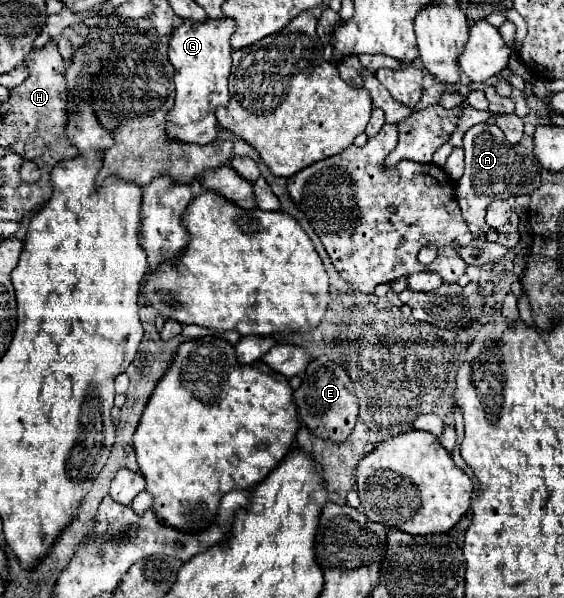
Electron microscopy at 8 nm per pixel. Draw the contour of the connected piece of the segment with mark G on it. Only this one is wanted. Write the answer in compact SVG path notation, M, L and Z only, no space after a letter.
M207 18L203 24L195 24L193 20L183 20L181 26L175 28L169 40L169 62L175 68L175 106L167 114L167 134L181 142L207 144L217 138L217 106L225 106L229 102L227 80L231 74L231 44L229 38L235 32L235 20L231 18Z

